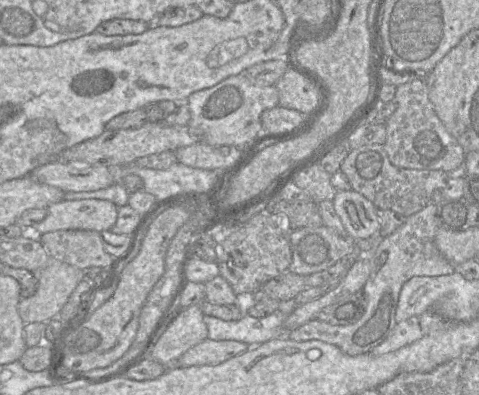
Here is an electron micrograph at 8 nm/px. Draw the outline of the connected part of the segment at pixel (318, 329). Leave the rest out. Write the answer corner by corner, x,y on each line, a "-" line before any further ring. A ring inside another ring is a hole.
436,189
422,210
406,217
405,222
392,234
383,237
369,254
370,275
362,289
366,298
366,309
356,323
332,325
313,319
291,332
286,332
285,336
297,342
320,340
337,346
350,356
369,353
381,344
397,324
396,308
401,288
406,281
415,276
440,276
454,272
454,265
442,256
435,245
436,210
442,199
442,189

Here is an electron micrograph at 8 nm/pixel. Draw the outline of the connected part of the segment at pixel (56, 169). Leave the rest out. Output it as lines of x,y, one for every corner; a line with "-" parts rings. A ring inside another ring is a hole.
56,160
37,167
28,176
66,192
96,191
115,183
115,171
82,161

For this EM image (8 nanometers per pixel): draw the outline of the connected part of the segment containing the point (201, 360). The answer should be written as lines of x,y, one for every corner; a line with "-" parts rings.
207,338
182,354
174,365
179,367
218,365
246,352
250,348
251,346
248,344
238,341
214,341

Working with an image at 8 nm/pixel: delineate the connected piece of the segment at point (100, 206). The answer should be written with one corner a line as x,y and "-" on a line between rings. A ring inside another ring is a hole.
101,199
62,200
48,206
47,210
46,217
36,227
40,234
57,230
111,230
118,216
118,206
109,200

